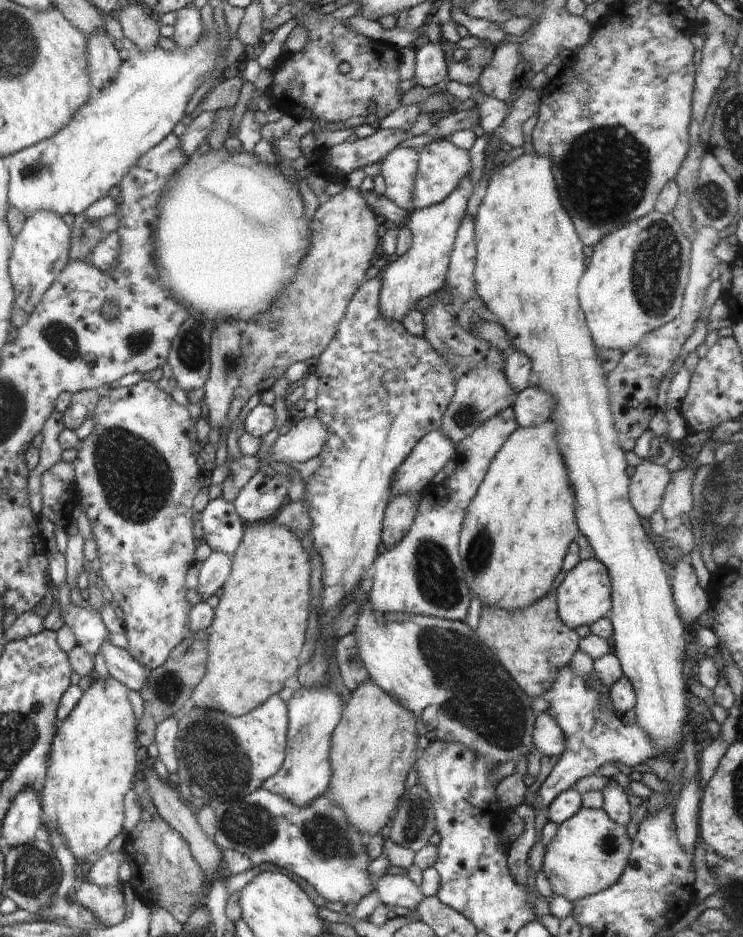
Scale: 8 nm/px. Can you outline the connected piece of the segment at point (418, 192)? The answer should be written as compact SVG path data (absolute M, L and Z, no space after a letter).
M448 139L432 141L418 154L419 161L414 189L414 204L418 209L441 203L453 190L457 189L461 180L468 177L472 170L469 151L458 148Z

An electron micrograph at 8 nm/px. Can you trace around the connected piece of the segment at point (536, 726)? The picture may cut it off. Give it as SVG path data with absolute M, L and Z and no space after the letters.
M552 713L538 715L532 727L532 741L542 756L558 756L563 753L565 736Z

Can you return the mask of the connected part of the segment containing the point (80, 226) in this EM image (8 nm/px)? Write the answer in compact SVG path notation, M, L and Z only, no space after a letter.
M76 215L74 226L72 226L72 248L70 248L71 261L84 261L92 264L93 251L101 243L106 234L95 222L99 220L90 220L85 215Z

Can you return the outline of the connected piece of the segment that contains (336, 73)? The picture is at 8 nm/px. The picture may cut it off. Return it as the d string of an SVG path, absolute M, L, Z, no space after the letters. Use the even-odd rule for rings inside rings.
M306 7L304 13L295 17L299 19L298 24L310 32L310 37L301 51L288 52L277 60L268 90L272 106L296 118L337 122L352 117L366 118L373 98L381 121L401 105L399 50L392 43L370 39L326 15L312 17L306 24L301 21L317 9ZM342 62L350 66L349 72L340 71Z

